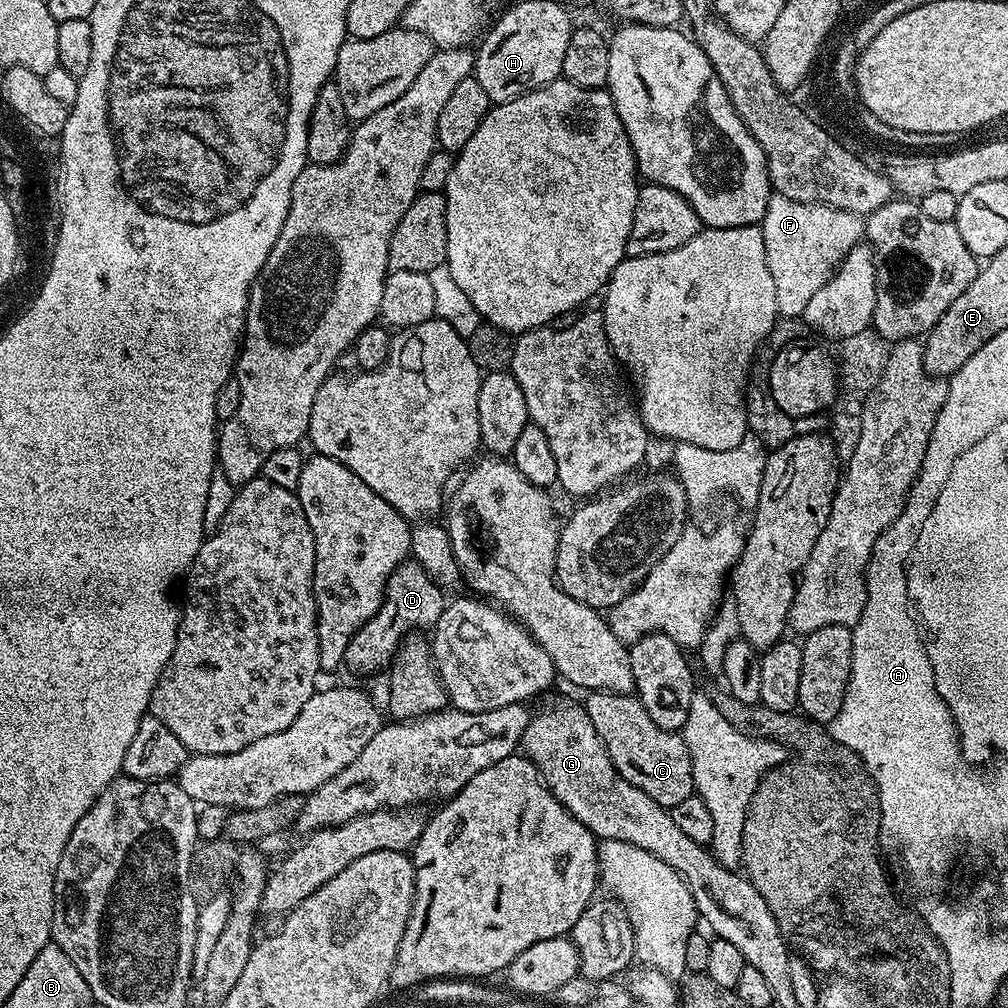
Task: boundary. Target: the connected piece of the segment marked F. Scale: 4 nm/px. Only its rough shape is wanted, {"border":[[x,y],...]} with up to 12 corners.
{"border":[[773,195],[759,225],[776,311],[806,302],[864,220]]}

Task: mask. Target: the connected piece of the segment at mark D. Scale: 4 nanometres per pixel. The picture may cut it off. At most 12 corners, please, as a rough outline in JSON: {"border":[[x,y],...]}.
{"border":[[411,558],[350,638],[343,667],[387,669],[405,636],[436,627],[445,589]]}

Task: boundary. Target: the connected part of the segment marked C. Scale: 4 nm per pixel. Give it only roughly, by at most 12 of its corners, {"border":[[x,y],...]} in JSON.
{"border":[[631,693],[586,714],[622,778],[669,810],[695,793],[683,735]]}

